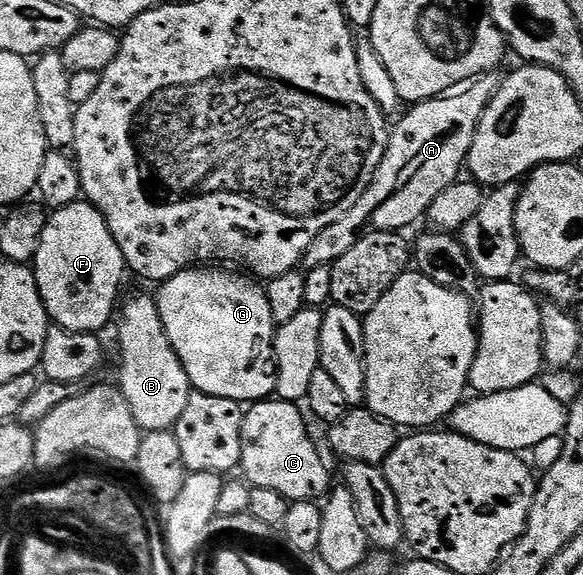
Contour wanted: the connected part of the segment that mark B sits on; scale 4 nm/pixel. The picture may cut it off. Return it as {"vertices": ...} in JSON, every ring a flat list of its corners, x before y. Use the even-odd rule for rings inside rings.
{"vertices":[[150,295,136,296,119,313,120,316,120,393,126,398,138,426,144,432,166,432,175,429,186,398,193,392,182,362,170,344,158,306]]}

